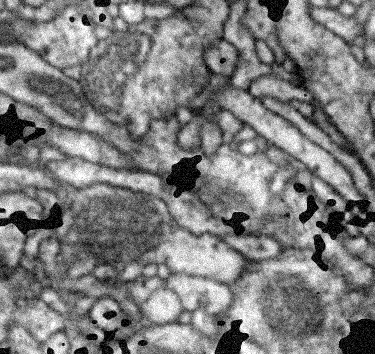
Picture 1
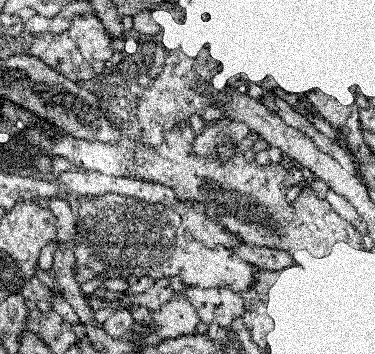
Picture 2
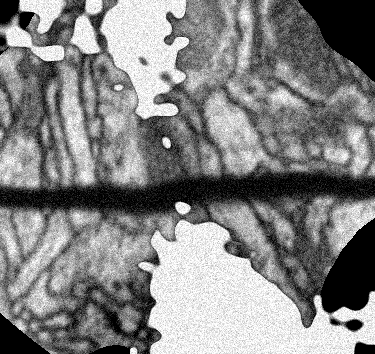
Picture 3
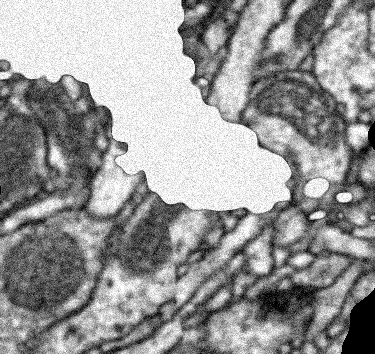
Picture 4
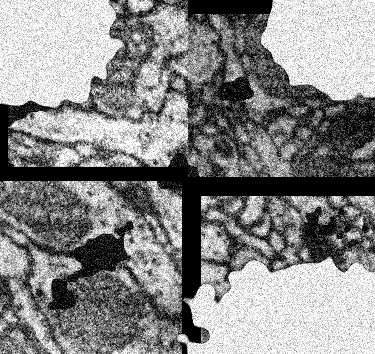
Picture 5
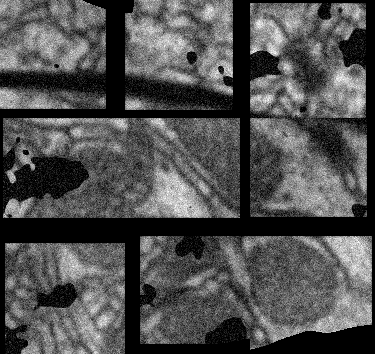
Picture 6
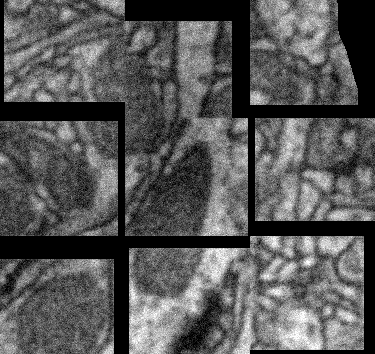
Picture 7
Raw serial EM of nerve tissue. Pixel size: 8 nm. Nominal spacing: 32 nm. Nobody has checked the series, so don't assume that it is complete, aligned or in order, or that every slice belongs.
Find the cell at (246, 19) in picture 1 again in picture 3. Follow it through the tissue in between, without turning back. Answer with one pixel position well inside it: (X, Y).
(29, 224)

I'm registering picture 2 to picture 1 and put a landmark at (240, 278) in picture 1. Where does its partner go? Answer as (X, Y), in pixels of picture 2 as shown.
(254, 290)

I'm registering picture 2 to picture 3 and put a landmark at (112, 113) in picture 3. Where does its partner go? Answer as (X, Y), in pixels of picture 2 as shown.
(314, 210)

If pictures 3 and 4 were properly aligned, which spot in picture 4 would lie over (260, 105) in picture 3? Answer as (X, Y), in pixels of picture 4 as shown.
(78, 169)

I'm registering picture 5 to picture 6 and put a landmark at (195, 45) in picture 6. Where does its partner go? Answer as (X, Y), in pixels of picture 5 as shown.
(223, 237)

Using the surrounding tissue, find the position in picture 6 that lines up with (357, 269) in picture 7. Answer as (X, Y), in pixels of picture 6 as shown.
(303, 17)

